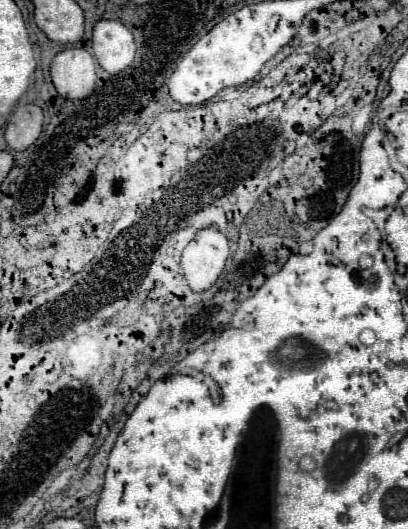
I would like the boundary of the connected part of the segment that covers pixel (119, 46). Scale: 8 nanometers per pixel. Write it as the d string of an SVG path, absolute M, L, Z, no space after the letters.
M101 19L93 29L93 53L107 73L119 73L133 63L135 41L121 21Z

